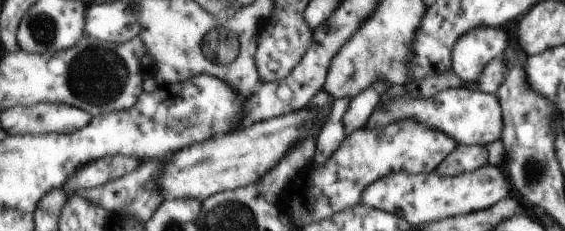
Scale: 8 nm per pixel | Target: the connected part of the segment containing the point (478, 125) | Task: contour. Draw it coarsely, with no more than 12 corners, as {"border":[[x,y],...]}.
{"border":[[448,88],[378,103],[364,127],[410,118],[467,146],[503,133],[497,97]]}

